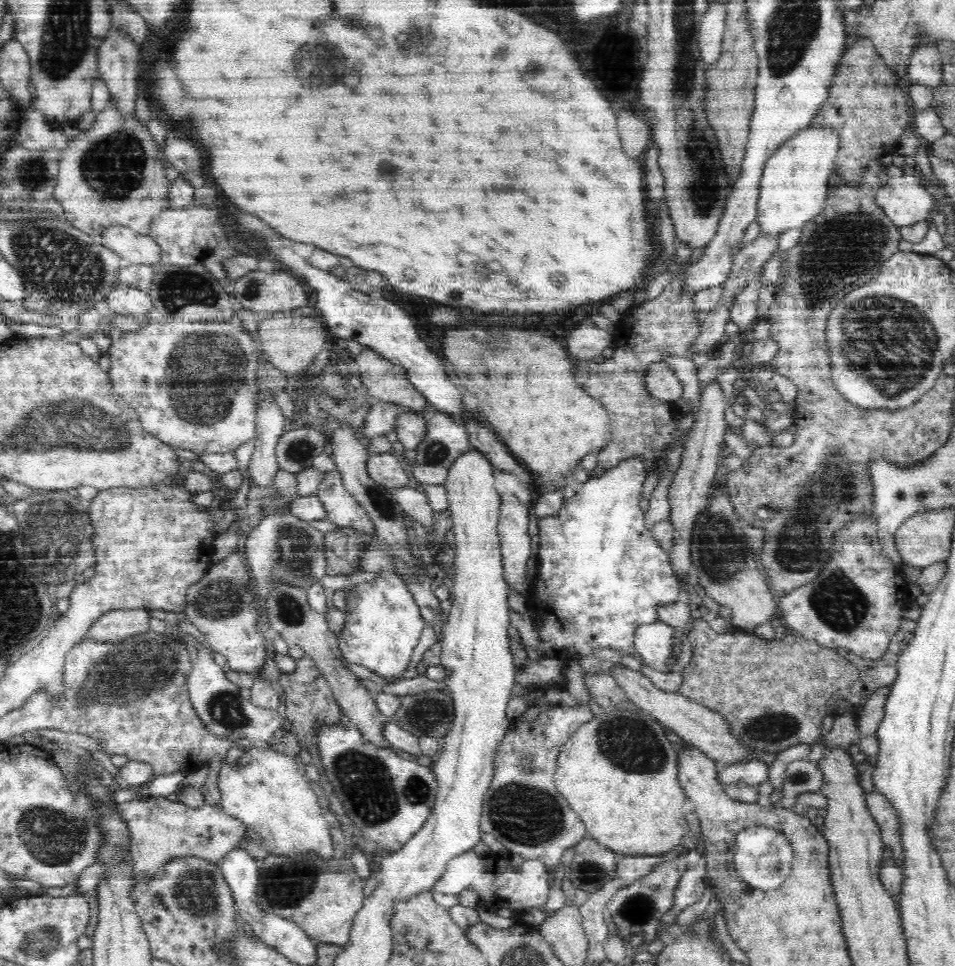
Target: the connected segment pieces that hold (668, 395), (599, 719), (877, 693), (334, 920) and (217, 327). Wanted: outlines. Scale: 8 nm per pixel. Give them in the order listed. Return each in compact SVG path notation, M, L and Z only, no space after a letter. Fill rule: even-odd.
M652 363L645 372L646 390L654 398L666 402L674 402L681 398L682 383L676 378L674 371L665 363Z
M613 708L604 715L596 716L588 722L582 723L582 726L578 726L578 730L575 730L574 734L571 735L570 741L562 746L558 756L556 774L554 775L554 784L557 786L558 792L566 798L569 806L581 818L588 836L592 837L598 844L613 849L620 857L625 855L662 855L665 851L678 846L684 835L689 831L685 817L685 813L689 808L688 798L680 786L677 773L677 762L680 761L680 754L677 753L676 746L667 740L663 728L664 726L659 721L640 709L633 711Z
M882 686L872 692L872 696L868 698L862 706L862 712L857 716L857 727L860 731L860 737L872 737L877 732L879 724L884 716L884 707L887 696L890 694L891 686Z
M318 854L268 856L259 867L258 898L262 910L294 922L316 944L346 947L354 918L364 906L365 879L348 862L322 860Z
M181 318L163 319L160 323L148 323L145 327L135 328L132 332L123 333L117 342L110 345L106 354L111 360L111 366L108 373L111 378L110 382L113 392L118 394L126 404L137 412L144 430L153 434L162 442L165 442L172 447L188 449L193 453L196 453L196 455L200 455L234 452L245 442L255 441L256 412L260 410L260 405L258 405L258 392L260 392L260 389L258 389L258 383L256 383L256 380L258 380L256 372L258 372L258 368L260 368L262 355L260 355L260 349L258 349L258 345L256 345L254 335L250 335L250 333L242 329L242 325L238 322L204 322Z

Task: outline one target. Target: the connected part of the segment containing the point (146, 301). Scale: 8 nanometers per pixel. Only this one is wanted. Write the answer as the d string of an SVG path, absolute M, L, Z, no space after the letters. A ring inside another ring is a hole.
M122 283L107 294L106 302L115 315L131 318L146 318L154 309L149 293Z

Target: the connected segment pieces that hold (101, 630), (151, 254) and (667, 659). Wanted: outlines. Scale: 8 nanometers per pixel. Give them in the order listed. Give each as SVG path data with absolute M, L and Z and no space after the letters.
M120 609L104 612L90 628L88 636L92 641L117 643L134 635L150 631L150 614L145 609Z
M114 225L96 238L98 244L113 250L127 265L156 264L162 258L161 247L148 235L125 226Z
M659 620L652 624L642 624L634 632L633 649L645 660L654 670L660 672L682 672L685 666L689 665L693 657L692 646L688 640L688 633L683 628L672 628Z

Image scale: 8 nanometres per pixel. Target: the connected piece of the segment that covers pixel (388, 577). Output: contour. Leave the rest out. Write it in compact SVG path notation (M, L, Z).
M380 571L377 578L360 583L348 592L344 626L335 635L347 662L374 670L384 678L392 678L408 668L424 624L420 606L414 601L400 574Z

